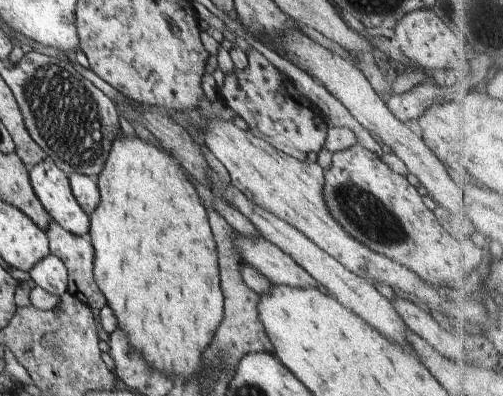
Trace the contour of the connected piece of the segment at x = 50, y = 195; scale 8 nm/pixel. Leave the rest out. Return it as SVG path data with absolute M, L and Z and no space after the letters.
M46 159L31 167L29 179L52 220L77 236L89 232L89 215L76 201L69 177L52 160Z

